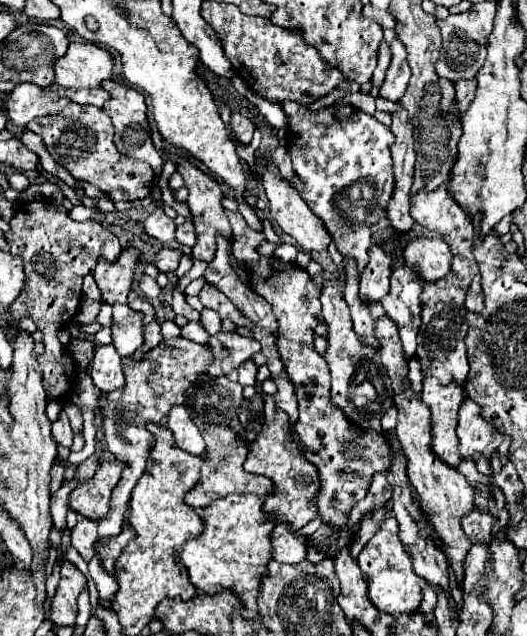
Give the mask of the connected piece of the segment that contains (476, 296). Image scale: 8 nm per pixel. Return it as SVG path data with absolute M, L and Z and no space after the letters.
M475 278L467 290L465 296L465 308L471 312L481 312L483 308L483 290L481 290L481 278Z

